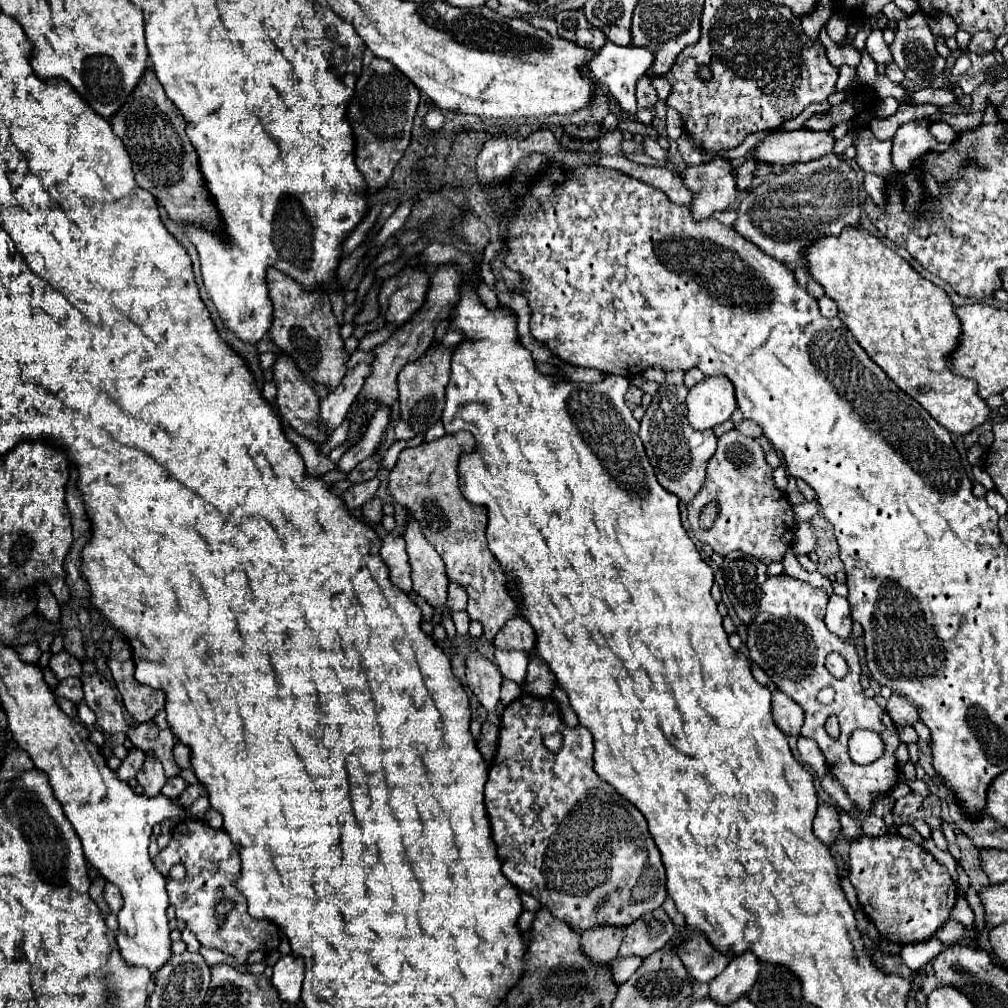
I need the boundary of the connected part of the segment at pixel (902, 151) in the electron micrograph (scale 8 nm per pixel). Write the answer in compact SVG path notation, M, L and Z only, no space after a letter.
M913 120L903 124L895 138L893 138L893 150L891 150L891 158L893 158L893 166L897 172L909 172L911 162L919 156L923 156L925 152L935 148L935 140L929 134L929 124L931 120Z

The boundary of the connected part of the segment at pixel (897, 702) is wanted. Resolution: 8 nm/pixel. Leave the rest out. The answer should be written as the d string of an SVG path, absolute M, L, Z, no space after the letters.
M893 692L893 696L889 698L889 704L887 704L887 712L889 712L889 716L891 716L891 720L893 720L893 724L897 726L897 728L901 728L901 726L911 726L911 724L915 724L917 720L919 720L919 716L915 714L915 706L911 706L911 702L907 702L901 694L897 694L897 692Z

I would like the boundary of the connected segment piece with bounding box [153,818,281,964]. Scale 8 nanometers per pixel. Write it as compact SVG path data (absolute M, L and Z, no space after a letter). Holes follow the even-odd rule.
M187 818L179 822L173 828L173 838L167 848L159 850L159 854L153 858L155 868L165 876L167 880L167 892L169 892L169 904L175 908L175 914L179 920L187 924L187 928L195 934L195 938L205 948L221 950L235 958L237 964L243 964L247 956L255 950L269 954L277 950L281 938L277 928L271 922L263 922L257 918L251 918L247 912L247 902L243 894L233 886L233 882L239 878L239 854L229 840L229 836L223 830L215 830L203 820ZM175 864L185 866L185 880L175 882L169 878L169 870ZM223 898L229 898L235 902L235 908L225 918L223 926L217 926L215 918L215 904Z

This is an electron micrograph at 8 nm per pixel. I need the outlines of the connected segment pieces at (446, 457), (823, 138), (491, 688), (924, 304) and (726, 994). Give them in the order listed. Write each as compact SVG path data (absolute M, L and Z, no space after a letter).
M469 432L445 434L433 442L423 442L415 448L405 448L399 454L397 466L389 474L389 490L393 498L403 504L421 524L425 538L435 546L447 566L453 582L461 584L469 594L469 618L483 624L483 636L493 642L495 634L517 612L515 602L505 590L505 574L497 558L487 548L487 510L471 504L459 490L457 464L461 454L475 450L475 438Z
M807 128L793 132L777 132L763 138L753 148L753 160L767 164L791 164L809 162L829 154L833 148L831 132L813 132Z
M471 652L467 656L467 686L487 712L493 712L499 702L501 682L503 676L493 660L479 652Z
M847 228L841 236L827 236L815 242L815 246L807 250L807 268L809 274L825 288L825 294L839 304L839 318L847 324L869 358L881 366L905 394L915 398L943 428L965 436L987 420L991 408L977 394L977 382L957 376L947 366L947 360L959 346L961 320L957 318L955 306L943 288L917 274L907 260L863 228Z
M747 952L735 956L729 962L729 966L709 982L709 996L721 1006L729 1006L743 994L749 994L757 976L759 976L759 960L755 954Z

